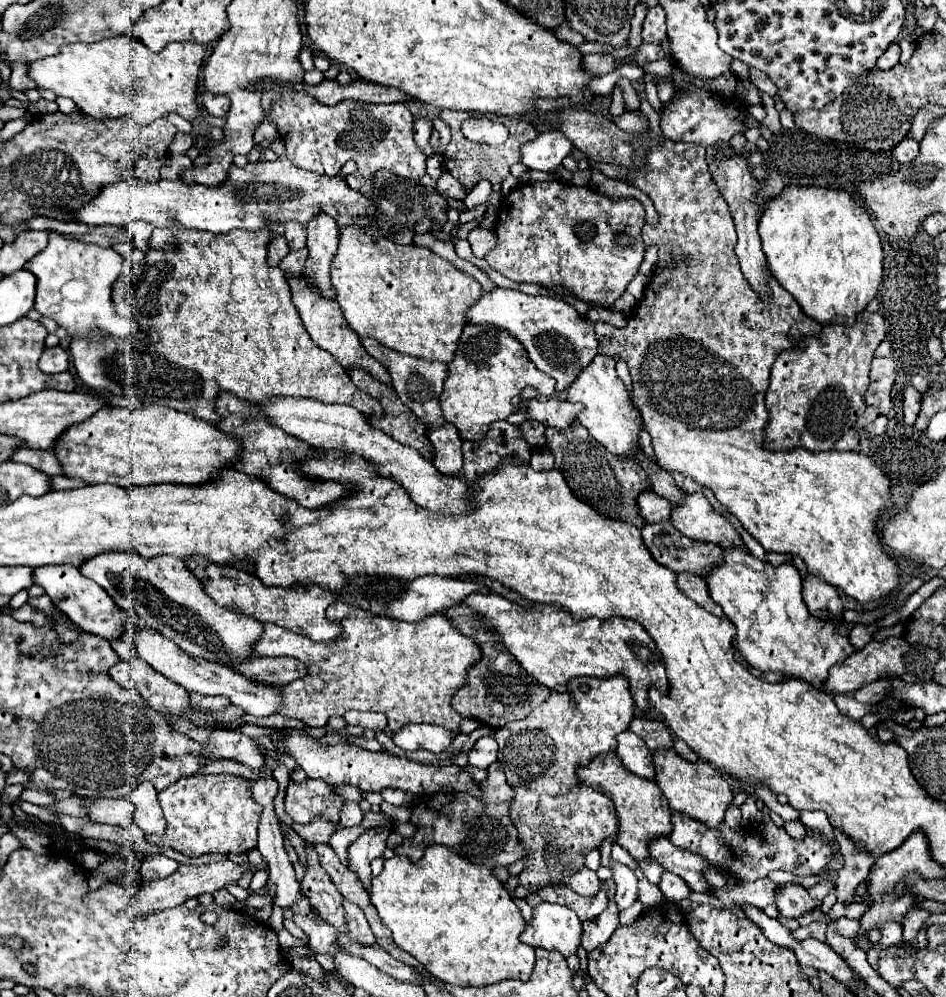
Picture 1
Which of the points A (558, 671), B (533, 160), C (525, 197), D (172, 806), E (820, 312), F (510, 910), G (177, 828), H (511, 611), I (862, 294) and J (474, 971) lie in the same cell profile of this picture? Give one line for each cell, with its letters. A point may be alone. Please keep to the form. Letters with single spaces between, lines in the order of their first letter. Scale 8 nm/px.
A H
B
C
D G
E I
F J

